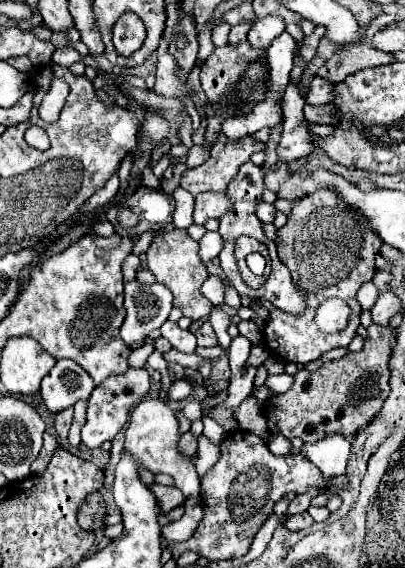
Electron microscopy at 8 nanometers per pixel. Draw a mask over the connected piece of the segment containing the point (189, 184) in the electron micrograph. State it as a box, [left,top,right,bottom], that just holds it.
[181,137,265,195]

